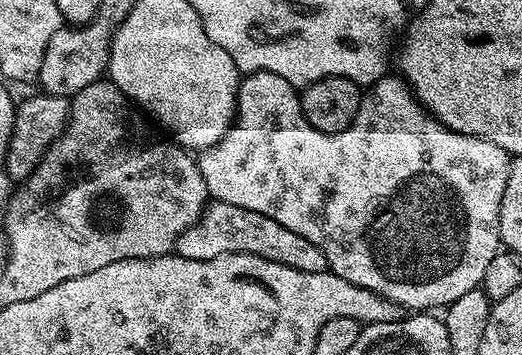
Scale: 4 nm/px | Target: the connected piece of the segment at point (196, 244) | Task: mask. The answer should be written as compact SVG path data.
M220 200L208 203L203 213L199 215L199 221L179 235L173 252L176 256L194 260L208 260L217 258L221 254L244 252L257 254L273 262L281 262L285 266L293 266L293 270L328 271L325 254L321 254L321 250L317 250L313 242L301 238L301 234L293 234L293 230L285 230L281 222L273 222L273 218L265 214L257 214L253 210L245 210L241 206L233 206L229 202Z

